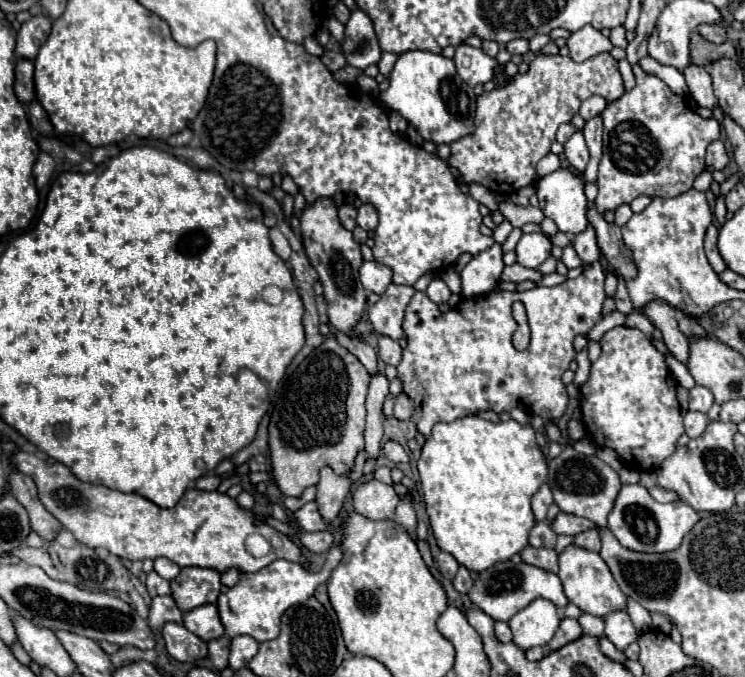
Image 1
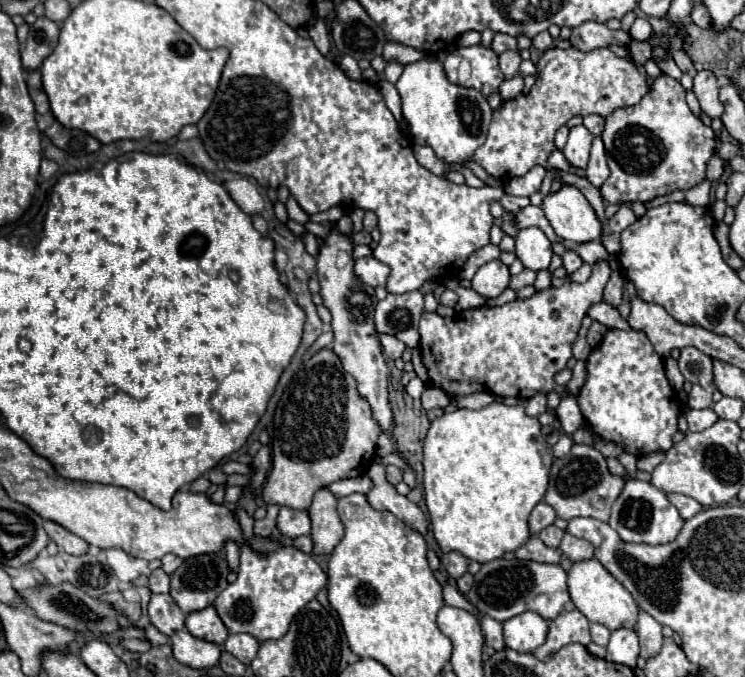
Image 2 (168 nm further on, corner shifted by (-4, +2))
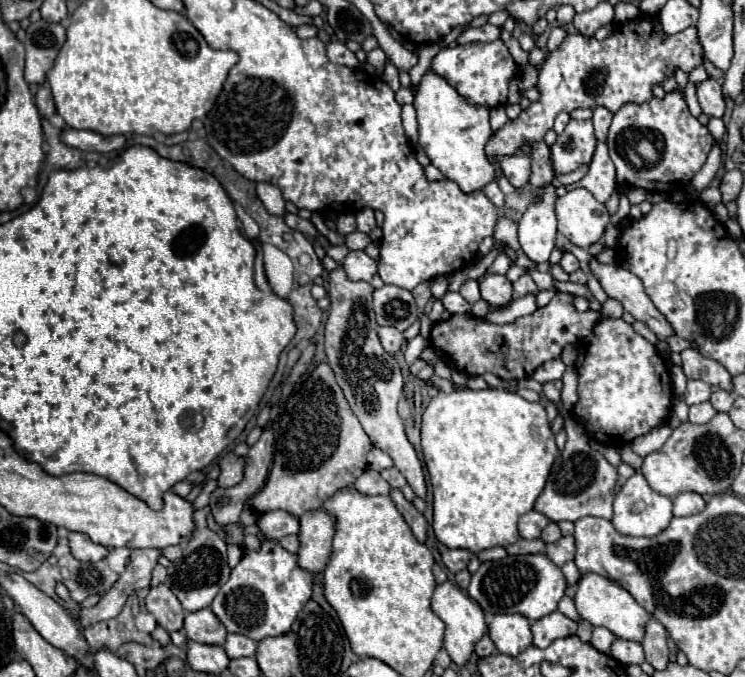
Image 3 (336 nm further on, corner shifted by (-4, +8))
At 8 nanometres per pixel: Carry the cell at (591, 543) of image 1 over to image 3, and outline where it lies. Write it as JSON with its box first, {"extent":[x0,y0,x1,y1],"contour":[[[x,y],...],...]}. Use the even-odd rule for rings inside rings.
{"extent":[547,536,575,566],"contour":[[[563,536],[559,542],[547,544],[547,556],[557,564],[563,566],[565,562],[575,558],[575,538],[573,536]]]}

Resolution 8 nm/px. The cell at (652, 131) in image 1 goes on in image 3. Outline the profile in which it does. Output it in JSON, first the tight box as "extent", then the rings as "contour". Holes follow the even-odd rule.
{"extent":[607,88,713,192],"contour":[[[675,88],[673,92],[667,92],[663,98],[653,96],[643,104],[633,104],[633,102],[623,104],[613,114],[613,122],[607,134],[607,146],[609,146],[609,156],[617,168],[617,184],[643,188],[649,192],[673,192],[673,190],[685,188],[683,184],[689,184],[691,178],[701,170],[713,146],[713,136],[707,130],[707,126],[703,126],[689,112],[681,90]]]}

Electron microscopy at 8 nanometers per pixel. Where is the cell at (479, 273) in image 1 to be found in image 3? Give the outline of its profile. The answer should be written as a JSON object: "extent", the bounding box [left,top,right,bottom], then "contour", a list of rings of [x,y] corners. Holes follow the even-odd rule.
{"extent":[479,274,511,306],"contour":[[[487,274],[481,282],[479,282],[479,290],[481,290],[481,298],[487,300],[491,306],[503,306],[511,300],[511,282],[507,280],[507,276],[501,274]]]}

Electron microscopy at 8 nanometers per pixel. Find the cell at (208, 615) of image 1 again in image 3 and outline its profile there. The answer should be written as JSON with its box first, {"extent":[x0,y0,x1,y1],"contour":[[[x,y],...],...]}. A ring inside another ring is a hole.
{"extent":[185,608,227,644],"contour":[[[203,608],[197,612],[185,614],[185,632],[187,638],[201,642],[201,644],[223,644],[227,630],[223,630],[223,624],[215,614],[211,614],[211,608]]]}

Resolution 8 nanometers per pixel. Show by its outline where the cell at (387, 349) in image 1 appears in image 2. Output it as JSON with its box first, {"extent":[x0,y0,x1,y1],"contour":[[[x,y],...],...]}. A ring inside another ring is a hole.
{"extent":[379,334,405,360],"contour":[[[381,334],[379,340],[381,340],[383,352],[385,352],[387,358],[393,358],[393,360],[401,358],[401,354],[403,354],[403,350],[405,350],[405,344],[403,344],[401,340],[397,340],[397,338],[391,336],[391,334]]]}

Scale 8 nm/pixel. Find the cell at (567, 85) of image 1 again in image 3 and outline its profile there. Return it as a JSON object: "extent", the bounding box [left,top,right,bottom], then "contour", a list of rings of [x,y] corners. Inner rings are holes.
{"extent":[485,16,703,162],"contour":[[[641,16],[631,20],[603,42],[581,34],[569,34],[557,50],[547,54],[539,70],[539,100],[531,102],[531,106],[523,110],[519,118],[507,120],[507,124],[489,138],[485,154],[489,162],[495,162],[497,156],[531,156],[531,142],[543,140],[545,132],[553,128],[553,120],[559,112],[573,112],[575,108],[593,110],[597,106],[617,112],[627,102],[647,102],[653,96],[651,86],[655,82],[661,84],[665,76],[675,72],[675,68],[691,72],[695,66],[701,66],[701,62],[703,46],[699,46],[697,28],[687,28],[675,36],[665,36],[657,16]]]}

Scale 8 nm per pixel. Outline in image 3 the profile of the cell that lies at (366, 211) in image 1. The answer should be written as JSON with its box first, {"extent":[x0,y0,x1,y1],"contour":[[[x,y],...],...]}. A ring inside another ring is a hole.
{"extent":[357,208,375,232],"contour":[[[363,208],[361,212],[357,212],[357,228],[361,232],[371,232],[375,228],[375,214],[371,208]]]}

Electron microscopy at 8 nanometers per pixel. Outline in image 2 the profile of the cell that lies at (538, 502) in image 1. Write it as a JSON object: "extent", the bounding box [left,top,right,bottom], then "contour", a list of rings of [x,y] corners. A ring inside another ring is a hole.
{"extent":[529,502,555,534],"contour":[[[539,502],[529,516],[529,532],[539,534],[543,528],[551,526],[553,520],[555,520],[555,510],[551,506],[547,506],[545,502]]]}

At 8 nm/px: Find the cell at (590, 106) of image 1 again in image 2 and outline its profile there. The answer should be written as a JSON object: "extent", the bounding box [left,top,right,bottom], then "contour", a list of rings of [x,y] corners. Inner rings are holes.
{"extent":[583,114,605,136],"contour":[[[591,114],[591,116],[585,116],[585,118],[583,118],[583,126],[585,126],[593,136],[601,136],[603,124],[605,124],[605,118],[601,118],[601,116],[597,116],[597,114]]]}

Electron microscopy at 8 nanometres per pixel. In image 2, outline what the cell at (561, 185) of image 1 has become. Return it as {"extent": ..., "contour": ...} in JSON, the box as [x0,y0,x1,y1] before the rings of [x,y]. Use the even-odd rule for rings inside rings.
{"extent":[543,186,601,244],"contour":[[[561,186],[557,194],[543,198],[543,212],[555,234],[567,242],[583,244],[601,236],[601,220],[577,188]]]}

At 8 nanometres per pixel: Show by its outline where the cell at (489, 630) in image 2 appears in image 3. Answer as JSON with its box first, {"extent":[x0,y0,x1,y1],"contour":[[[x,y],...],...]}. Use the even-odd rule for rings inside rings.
{"extent":[475,634,495,658],"contour":[[[485,634],[479,642],[477,642],[477,646],[475,646],[475,652],[483,658],[483,656],[491,656],[491,654],[495,654],[495,644],[491,642],[491,638],[489,638],[489,634]]]}

